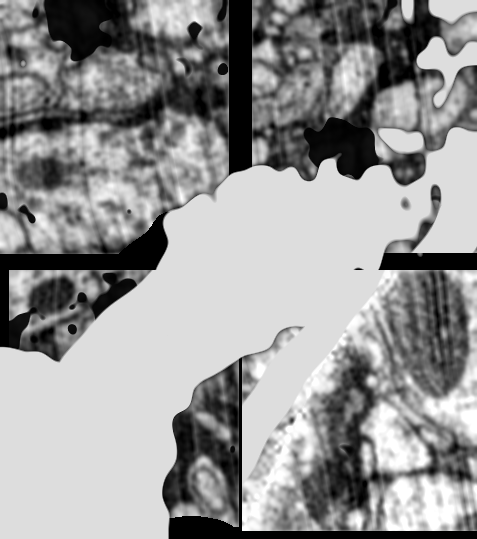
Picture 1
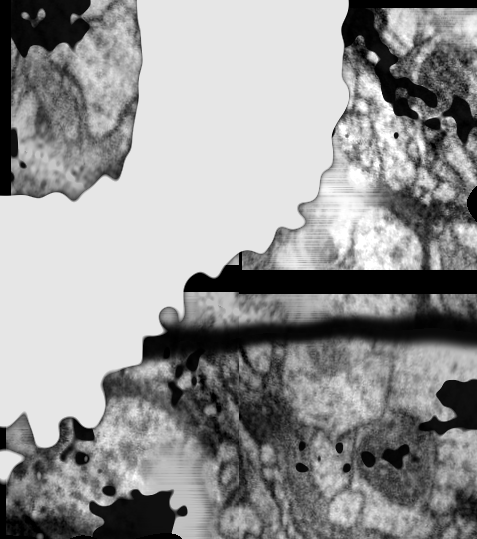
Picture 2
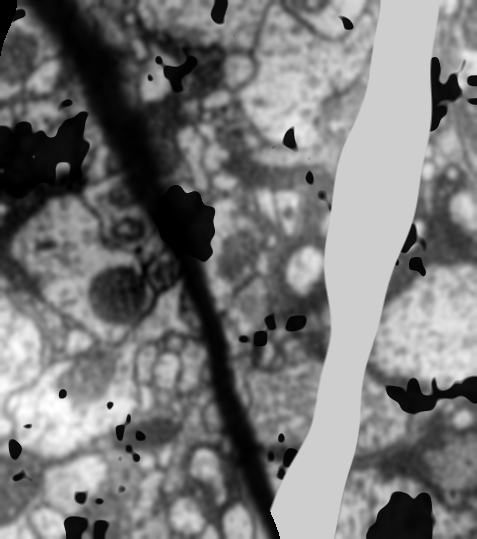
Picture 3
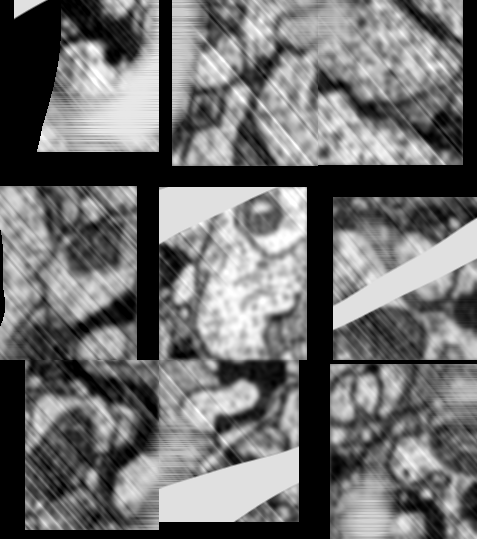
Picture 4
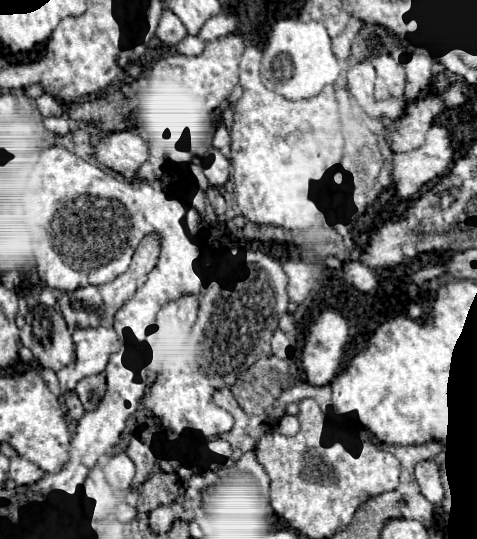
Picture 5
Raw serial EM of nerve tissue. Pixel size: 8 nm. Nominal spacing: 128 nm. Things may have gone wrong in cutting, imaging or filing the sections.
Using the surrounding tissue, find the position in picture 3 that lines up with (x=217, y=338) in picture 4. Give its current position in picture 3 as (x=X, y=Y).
(x=276, y=129)

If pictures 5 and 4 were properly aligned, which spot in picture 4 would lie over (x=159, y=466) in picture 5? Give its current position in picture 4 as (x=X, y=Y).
(x=410, y=394)

